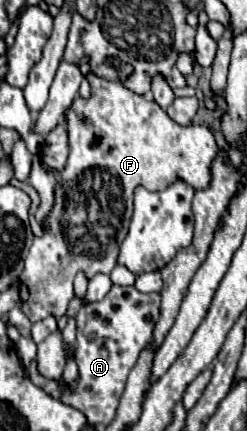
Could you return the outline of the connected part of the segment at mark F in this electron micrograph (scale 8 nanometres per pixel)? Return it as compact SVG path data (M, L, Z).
M108 58L106 62L118 70L118 80L106 80L90 72L88 82L92 96L74 98L74 102L66 110L70 154L64 170L60 172L62 182L56 186L54 206L46 216L44 234L40 238L34 238L34 244L26 258L26 266L16 282L20 292L20 308L30 322L38 322L48 316L60 320L66 314L66 308L74 298L72 282L78 272L84 272L86 278L112 272L118 260L120 246L128 236L128 226L134 212L134 190L138 186L156 192L168 188L176 178L182 178L184 182L200 190L210 182L210 162L218 154L212 132L206 126L196 124L180 126L152 98L126 88L124 80L134 72L130 64L120 62L118 58Z

